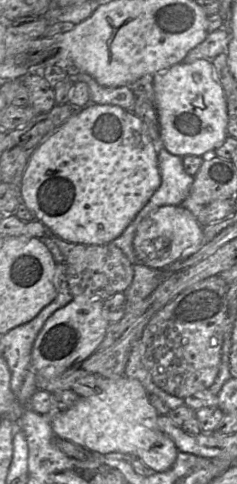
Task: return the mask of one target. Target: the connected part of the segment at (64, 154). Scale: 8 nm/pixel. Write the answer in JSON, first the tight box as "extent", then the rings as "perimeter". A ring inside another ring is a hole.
{"extent":[20,103,161,245],"perimeter":[[[89,103],[77,115],[69,118],[54,131],[31,155],[20,184],[22,202],[40,221],[59,238],[78,244],[103,245],[119,237],[133,221],[140,210],[148,203],[161,185],[161,174],[157,152],[143,122],[133,113],[117,105],[98,105]]]}

